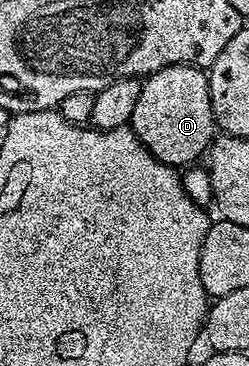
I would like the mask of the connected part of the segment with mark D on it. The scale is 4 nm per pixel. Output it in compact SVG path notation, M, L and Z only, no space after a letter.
M175 64L147 77L142 83L142 94L138 94L138 103L134 105L130 127L142 146L164 164L195 165L199 161L196 159L207 153L218 132L207 71L189 64Z

